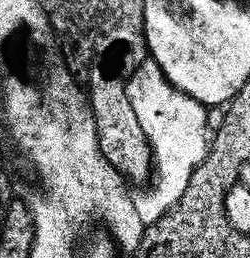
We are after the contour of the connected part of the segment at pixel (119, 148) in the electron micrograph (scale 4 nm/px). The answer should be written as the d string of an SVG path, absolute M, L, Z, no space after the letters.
M101 63L90 65L87 70L87 78L89 77L87 104L93 113L97 146L107 159L107 163L111 163L111 167L119 170L122 177L130 182L145 180L148 182L154 172L153 152L143 126L139 124L139 119L135 115L135 107L131 107L126 78L120 72L117 73L104 69Z

